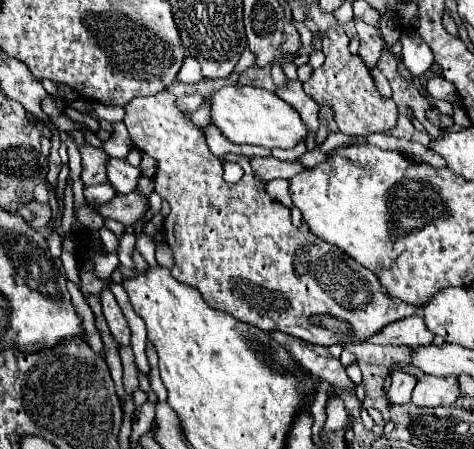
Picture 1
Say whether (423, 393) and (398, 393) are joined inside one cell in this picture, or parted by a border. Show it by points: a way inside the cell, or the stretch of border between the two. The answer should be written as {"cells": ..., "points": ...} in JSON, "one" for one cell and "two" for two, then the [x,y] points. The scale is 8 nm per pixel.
{"cells":"two","points":[[411,401],[412,392],[414,391],[415,385],[417,384],[417,378]]}

